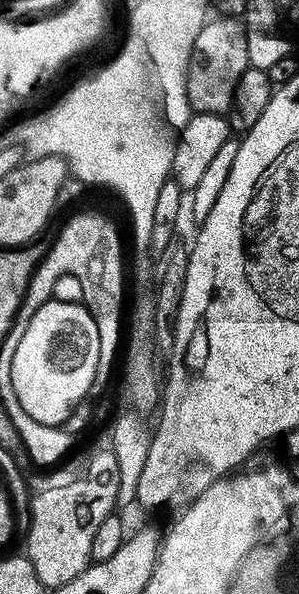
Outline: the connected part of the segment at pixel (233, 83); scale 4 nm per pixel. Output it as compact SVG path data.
M212 18L194 32L189 43L191 56L185 77L185 93L196 115L226 116L231 110L233 93L237 89L237 81L241 81L241 73L249 66L249 49L247 48L247 28L238 18Z

